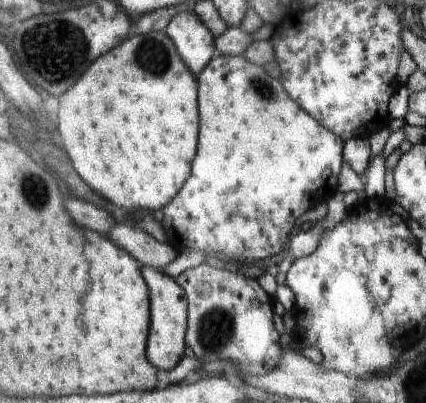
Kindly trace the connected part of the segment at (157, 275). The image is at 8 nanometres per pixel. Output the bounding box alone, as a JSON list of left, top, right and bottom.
[141,265,189,370]

